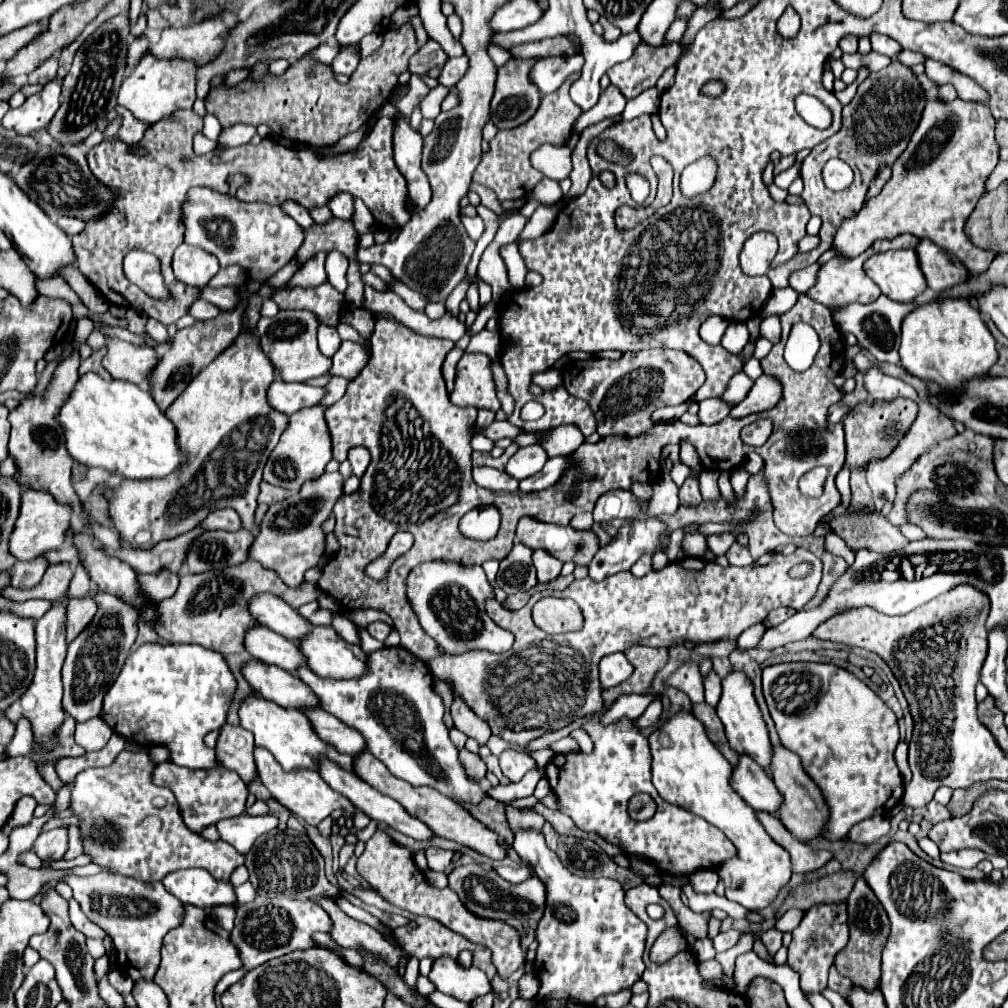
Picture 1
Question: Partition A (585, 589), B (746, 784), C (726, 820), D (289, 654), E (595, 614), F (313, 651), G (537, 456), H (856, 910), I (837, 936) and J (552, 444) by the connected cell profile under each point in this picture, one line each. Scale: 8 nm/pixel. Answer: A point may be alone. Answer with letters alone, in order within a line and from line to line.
A E
B
C
D
F
G
H
I
J

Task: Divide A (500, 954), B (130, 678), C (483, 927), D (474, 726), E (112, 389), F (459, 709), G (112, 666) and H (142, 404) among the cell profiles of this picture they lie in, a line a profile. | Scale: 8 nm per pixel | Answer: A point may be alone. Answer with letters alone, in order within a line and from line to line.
A C
B
D F
E H
G

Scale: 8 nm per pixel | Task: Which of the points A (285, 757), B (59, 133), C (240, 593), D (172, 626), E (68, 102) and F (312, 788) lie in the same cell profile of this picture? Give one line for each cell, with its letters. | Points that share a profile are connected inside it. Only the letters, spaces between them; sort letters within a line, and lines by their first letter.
A
B E
C D
F

